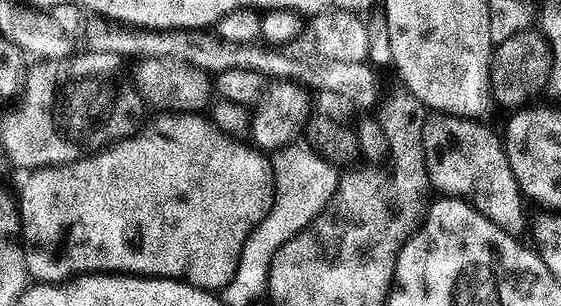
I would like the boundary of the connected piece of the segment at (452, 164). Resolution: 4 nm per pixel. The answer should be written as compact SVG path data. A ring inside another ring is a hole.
M438 114L427 117L424 128L424 152L426 153L426 171L430 177L430 185L439 195L462 198L465 202L483 214L492 224L499 226L504 232L518 236L528 226L528 216L522 212L523 195L516 184L516 176L512 176L512 168L508 164L506 148L501 137L498 138L481 121L473 118L457 118L451 114Z

